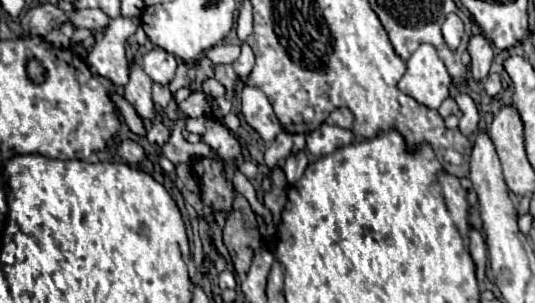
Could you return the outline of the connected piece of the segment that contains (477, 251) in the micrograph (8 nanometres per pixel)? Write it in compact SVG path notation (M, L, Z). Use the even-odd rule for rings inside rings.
M470 230L470 254L474 258L476 264L476 278L480 284L484 284L486 280L486 264L488 264L488 250L486 250L486 242L482 232L478 230Z

